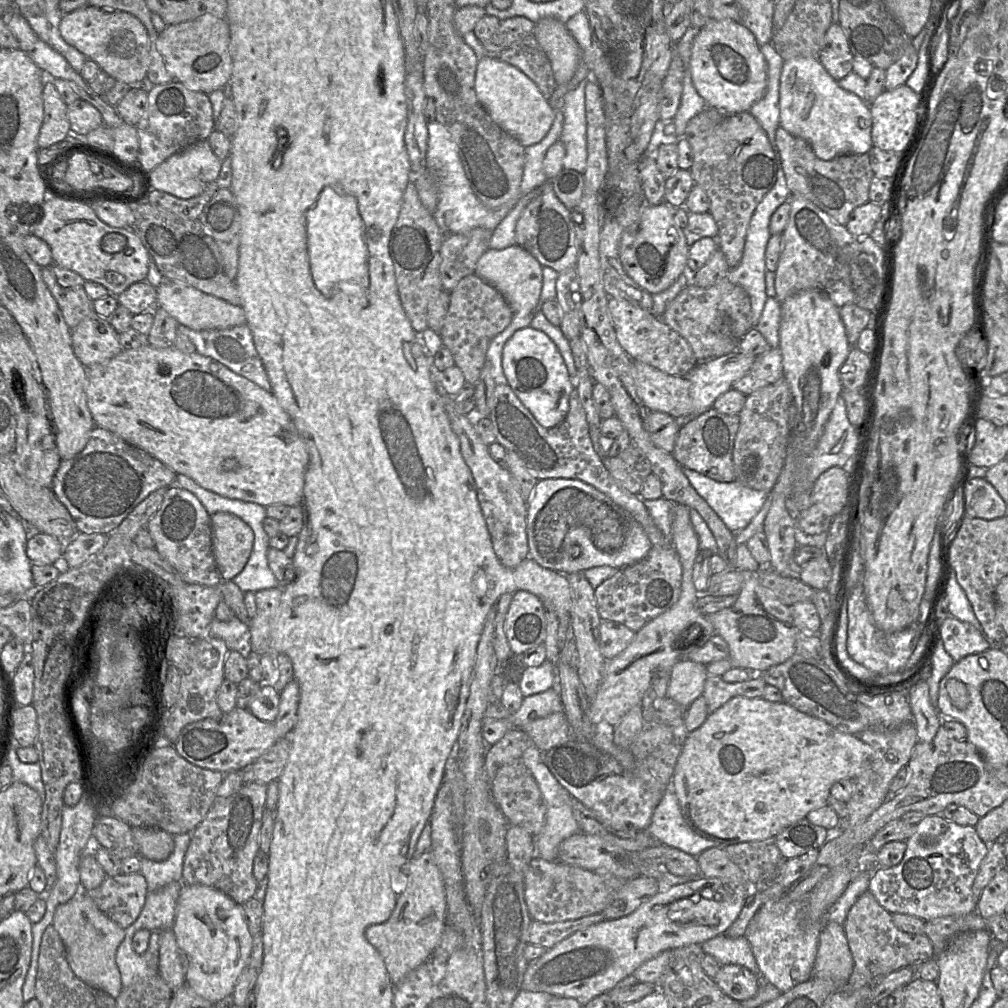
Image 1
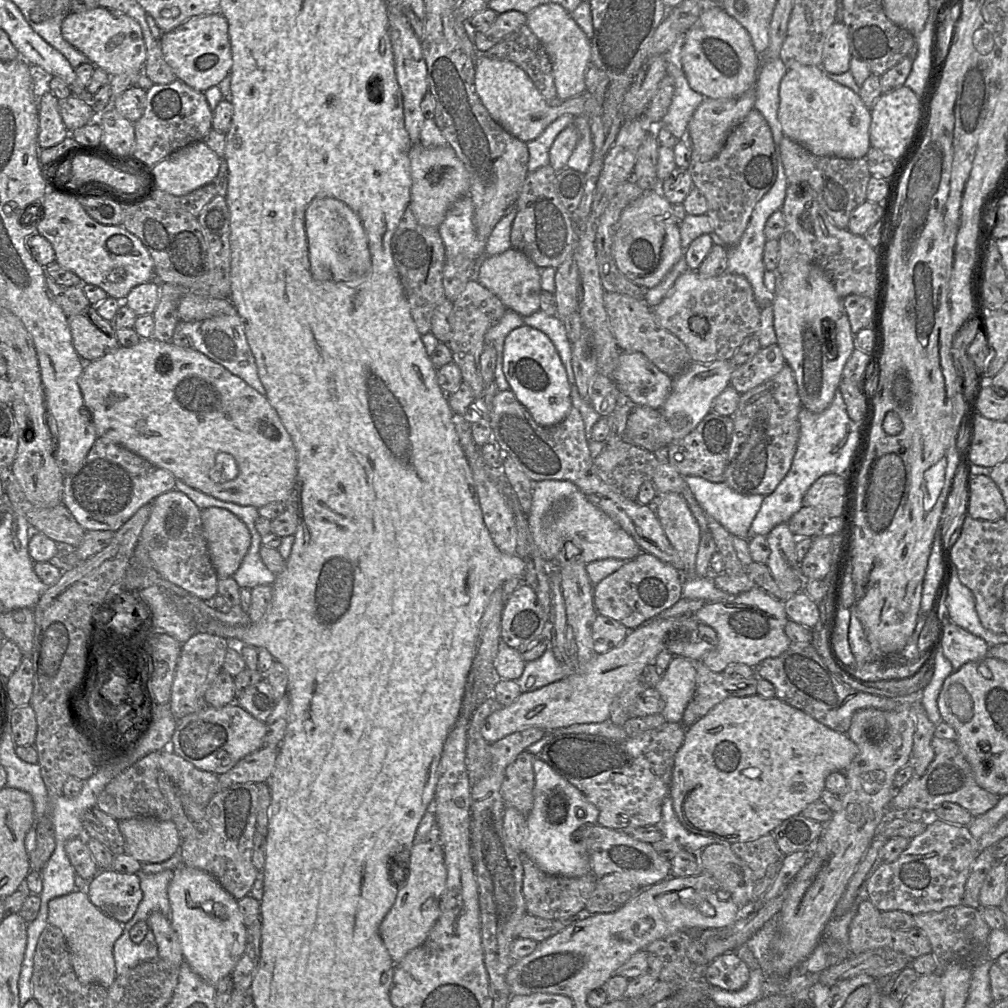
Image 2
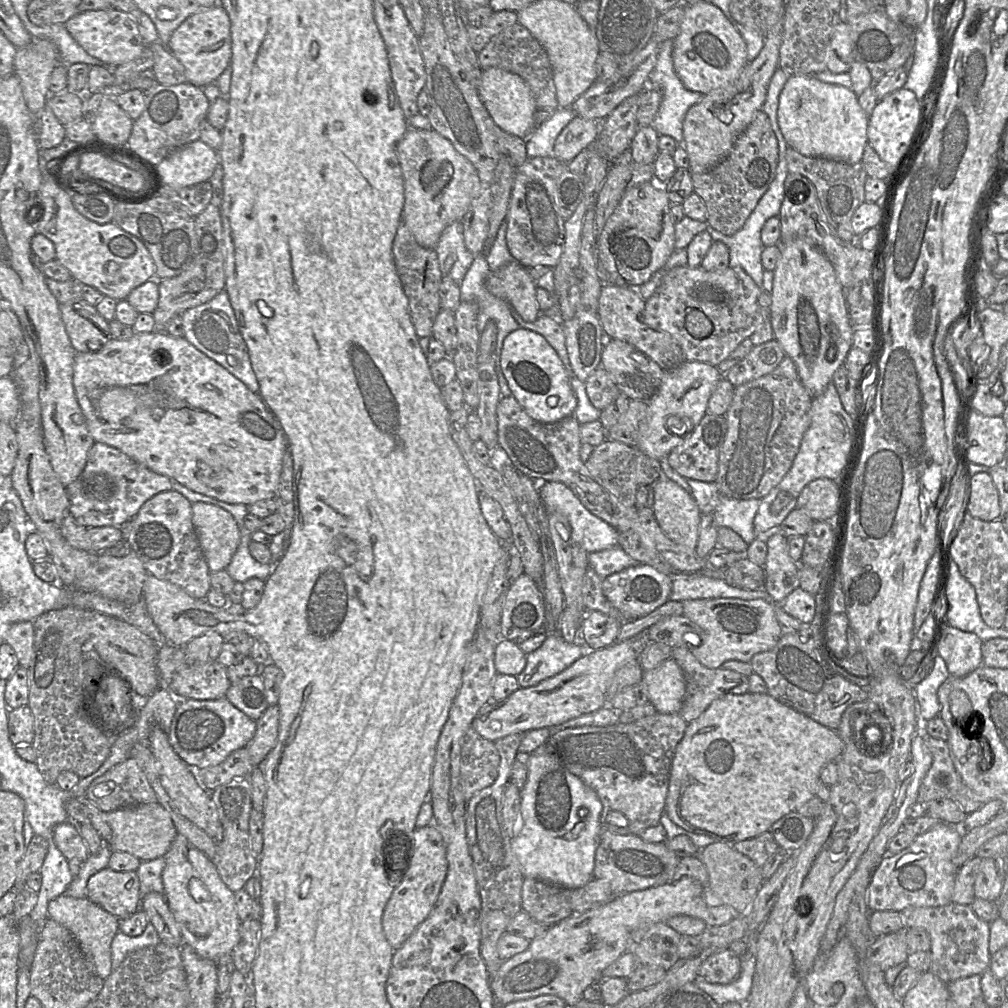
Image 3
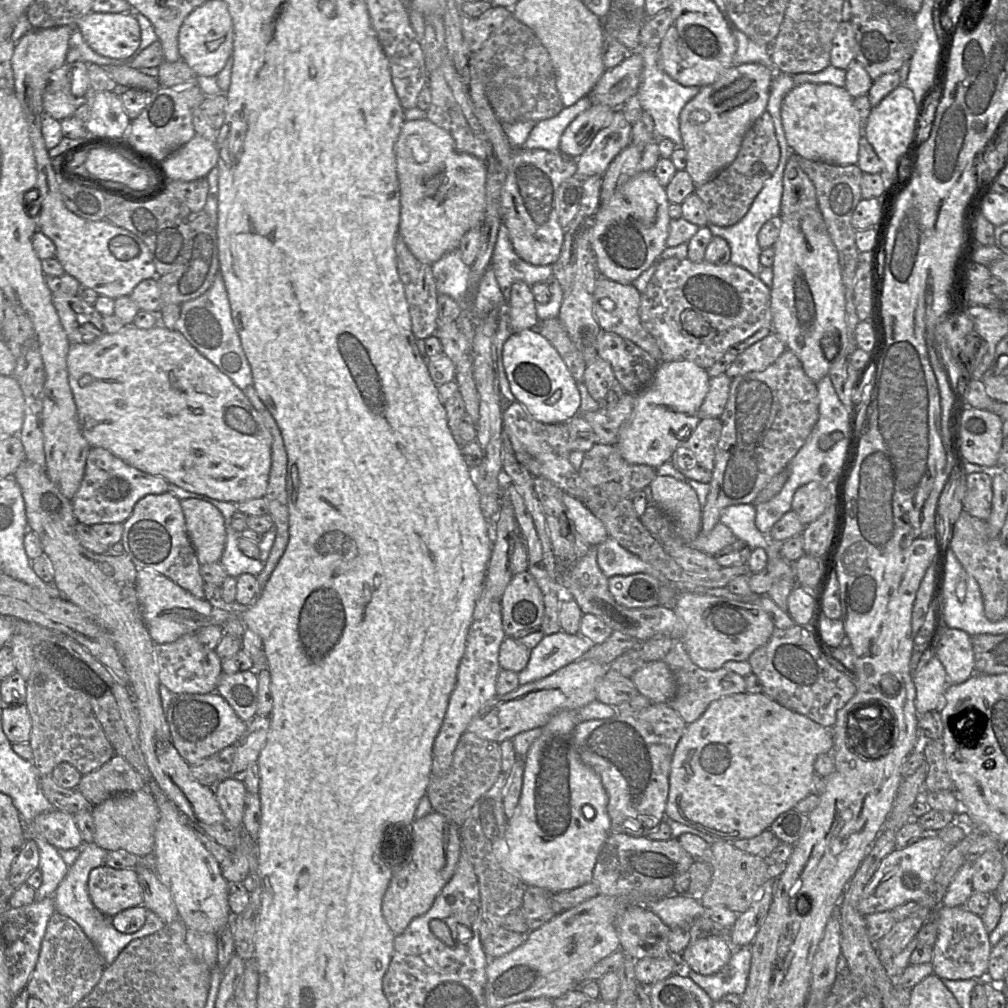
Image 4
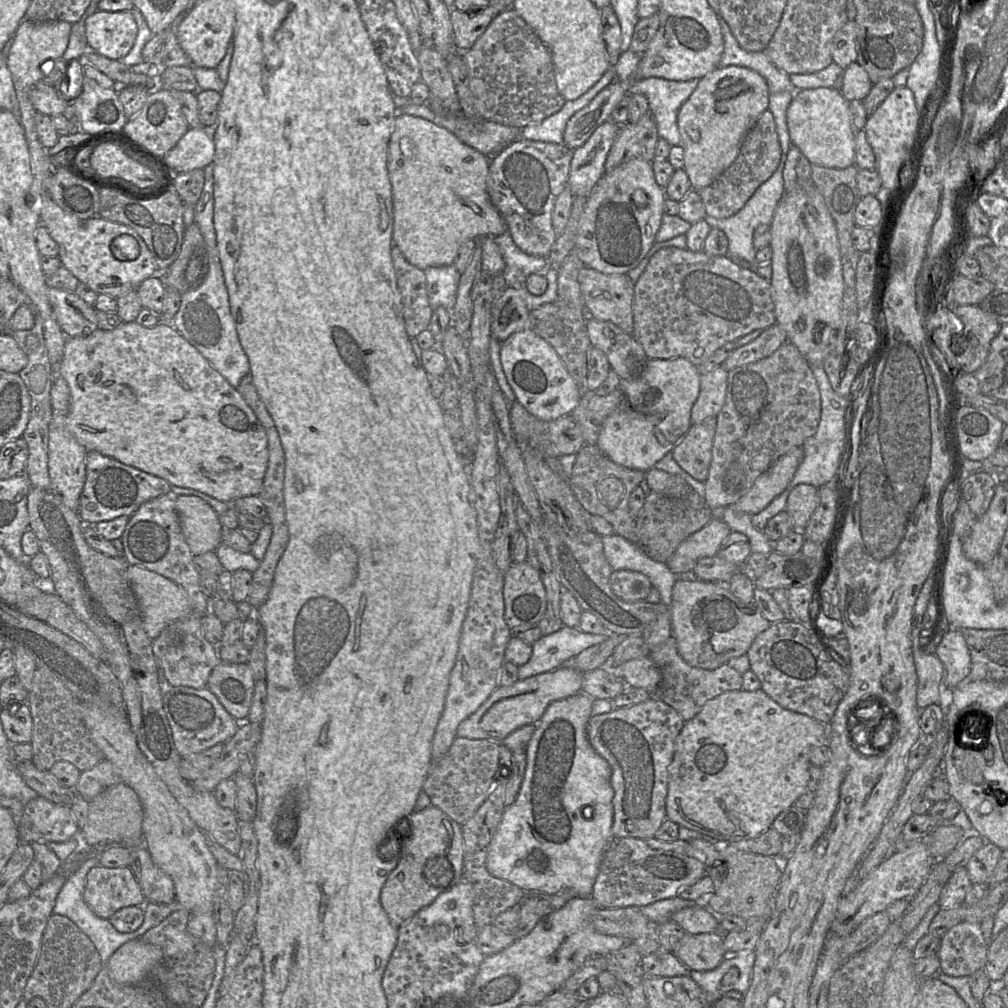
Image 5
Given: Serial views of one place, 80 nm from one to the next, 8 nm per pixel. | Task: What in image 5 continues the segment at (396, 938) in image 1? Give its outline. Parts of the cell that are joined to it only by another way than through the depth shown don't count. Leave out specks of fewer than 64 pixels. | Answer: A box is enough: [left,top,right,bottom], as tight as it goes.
[380,805,463,928]

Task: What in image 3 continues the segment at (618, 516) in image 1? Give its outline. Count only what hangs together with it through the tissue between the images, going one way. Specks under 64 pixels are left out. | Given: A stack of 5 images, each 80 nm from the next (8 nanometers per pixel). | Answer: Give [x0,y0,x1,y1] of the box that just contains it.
[538,482,618,554]

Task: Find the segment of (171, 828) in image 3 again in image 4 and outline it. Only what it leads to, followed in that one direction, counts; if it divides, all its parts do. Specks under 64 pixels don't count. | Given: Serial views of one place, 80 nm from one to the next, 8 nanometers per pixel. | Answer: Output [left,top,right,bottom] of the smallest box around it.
[91,789,160,857]

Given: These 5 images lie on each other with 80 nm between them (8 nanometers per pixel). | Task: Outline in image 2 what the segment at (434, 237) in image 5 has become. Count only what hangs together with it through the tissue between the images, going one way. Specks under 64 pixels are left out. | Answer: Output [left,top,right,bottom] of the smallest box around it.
[409,143,470,228]

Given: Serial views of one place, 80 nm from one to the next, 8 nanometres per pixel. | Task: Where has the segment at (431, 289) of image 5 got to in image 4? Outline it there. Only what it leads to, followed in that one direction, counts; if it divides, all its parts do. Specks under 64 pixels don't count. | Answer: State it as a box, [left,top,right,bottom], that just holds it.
[431,249,471,303]

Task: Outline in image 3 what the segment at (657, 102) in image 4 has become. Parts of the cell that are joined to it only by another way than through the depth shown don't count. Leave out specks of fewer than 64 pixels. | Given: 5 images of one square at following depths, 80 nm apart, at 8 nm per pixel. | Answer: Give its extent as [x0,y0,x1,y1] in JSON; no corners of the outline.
[644,39,704,143]

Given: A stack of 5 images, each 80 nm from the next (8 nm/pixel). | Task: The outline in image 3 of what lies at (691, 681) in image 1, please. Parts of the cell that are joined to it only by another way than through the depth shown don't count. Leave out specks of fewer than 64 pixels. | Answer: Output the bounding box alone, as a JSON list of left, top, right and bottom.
[641,659,686,714]

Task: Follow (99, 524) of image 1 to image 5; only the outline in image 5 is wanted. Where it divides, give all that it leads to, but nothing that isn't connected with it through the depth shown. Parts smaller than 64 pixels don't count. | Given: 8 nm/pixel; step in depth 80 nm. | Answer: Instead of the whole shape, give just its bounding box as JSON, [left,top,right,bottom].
[78,451,171,525]

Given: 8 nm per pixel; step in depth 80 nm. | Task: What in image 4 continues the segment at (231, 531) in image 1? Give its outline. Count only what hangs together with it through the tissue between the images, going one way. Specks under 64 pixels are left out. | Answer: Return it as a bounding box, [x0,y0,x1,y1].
[180,498,227,564]

